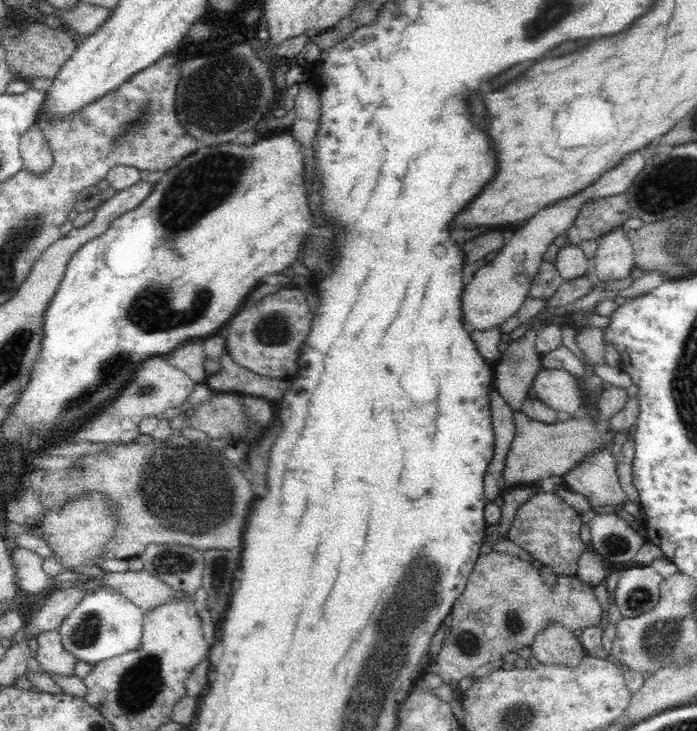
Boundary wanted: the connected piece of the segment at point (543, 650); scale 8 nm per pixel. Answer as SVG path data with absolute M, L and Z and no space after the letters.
M552 619L533 637L532 658L536 660L567 661L568 665L577 665L584 652L582 641L574 629L566 627L562 621Z

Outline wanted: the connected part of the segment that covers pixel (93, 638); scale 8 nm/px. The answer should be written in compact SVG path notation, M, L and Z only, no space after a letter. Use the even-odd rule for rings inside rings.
M96 589L88 593L66 616L62 624L57 628L64 650L73 654L78 661L95 665L97 662L120 656L140 646L143 636L144 611L136 606L126 596L114 590Z

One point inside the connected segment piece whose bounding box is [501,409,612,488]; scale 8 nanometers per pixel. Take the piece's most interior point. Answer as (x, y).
(538, 451)

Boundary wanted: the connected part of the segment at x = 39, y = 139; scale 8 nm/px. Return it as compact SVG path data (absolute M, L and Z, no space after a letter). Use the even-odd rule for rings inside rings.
M32 125L21 136L20 150L24 170L29 174L44 175L52 166L52 151L43 131Z

